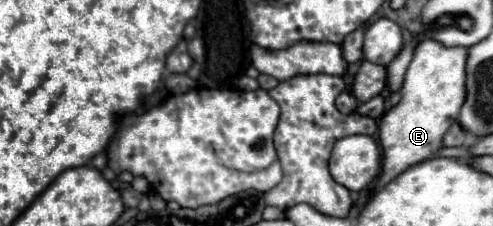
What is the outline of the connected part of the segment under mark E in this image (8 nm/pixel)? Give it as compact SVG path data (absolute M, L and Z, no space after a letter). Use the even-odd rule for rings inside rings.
M428 39L416 45L400 89L402 99L396 107L382 115L378 125L378 139L382 147L382 177L374 191L384 187L408 167L418 165L438 153L442 147L442 137L456 121L466 97L464 63L466 49L444 49L442 45L436 45L436 41Z

